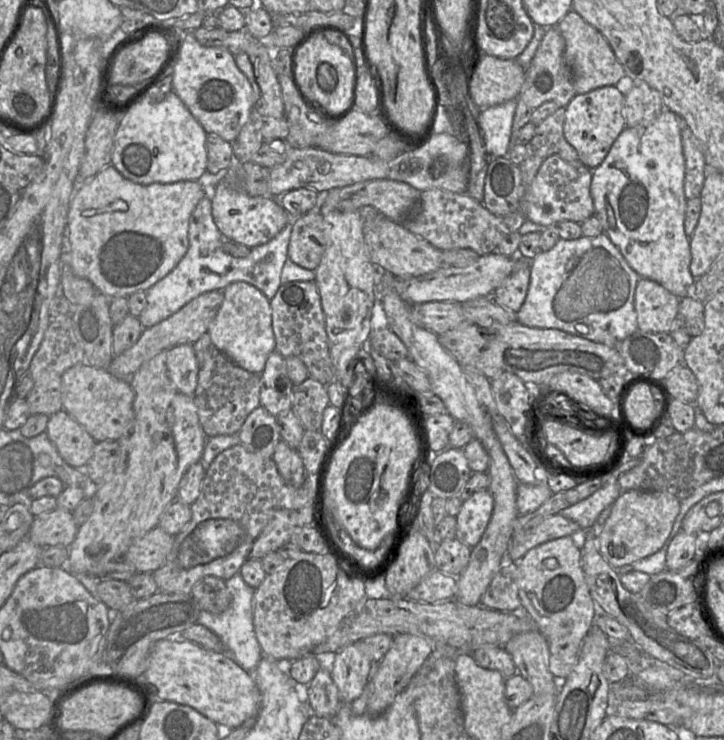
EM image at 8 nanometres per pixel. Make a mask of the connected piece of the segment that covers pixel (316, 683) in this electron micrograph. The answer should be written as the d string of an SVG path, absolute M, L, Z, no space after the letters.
M322 666L308 684L308 697L313 715L333 718L342 701L329 670Z

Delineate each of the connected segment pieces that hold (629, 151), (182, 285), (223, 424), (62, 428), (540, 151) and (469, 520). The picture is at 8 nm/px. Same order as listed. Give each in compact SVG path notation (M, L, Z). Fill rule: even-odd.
M664 109L655 119L648 123L643 123L634 127L625 127L612 144L603 162L592 170L592 181L590 186L590 193L594 204L594 216L599 219L603 226L604 233L607 234L612 243L620 250L630 267L636 271L641 278L650 279L659 283L679 298L684 298L691 294L696 280L690 272L690 241L689 237L685 234L687 199L684 194L685 160L681 141L683 126L683 121L677 114L668 109Z
M210 196L196 205L189 224L189 248L176 267L146 291L146 307L138 317L144 328L149 328L170 317L199 295L224 290L233 282L243 281L258 288L271 300L282 284L292 281L315 281L315 271L302 268L288 259L288 244L294 219L269 242L251 248L248 256L234 257L222 250L223 235L212 215Z
M204 333L195 343L193 348L198 361L198 383L194 392L194 403L197 407L199 422L207 437L217 435L238 434L248 415L260 406L261 374L254 374L246 371L223 352L212 342L209 333Z
M62 409L50 416L46 432L67 464L84 469L93 455L96 441L82 425Z
M559 107L553 114L546 117L539 125L537 125L535 129L535 133L531 141L526 145L527 155L524 161L518 166L520 169L520 174L522 178L522 183L524 186L524 194L525 189L527 189L535 178L541 164L551 155L558 155L564 161L571 164L582 164L579 160L578 154L576 150L568 143L564 136L564 122L565 122L565 107Z
M490 491L475 492L463 502L456 516L456 538L465 545L473 548L481 540L494 509L494 499Z

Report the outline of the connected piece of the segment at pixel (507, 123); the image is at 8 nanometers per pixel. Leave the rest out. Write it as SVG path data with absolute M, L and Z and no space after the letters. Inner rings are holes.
M514 98L480 111L478 125L485 148L494 158L508 153L516 107L517 99Z

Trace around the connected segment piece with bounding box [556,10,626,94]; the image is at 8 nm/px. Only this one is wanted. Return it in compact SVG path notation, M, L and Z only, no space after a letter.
M574 10L556 25L565 40L564 58L573 74L577 94L586 94L603 86L615 86L626 74L605 37Z

